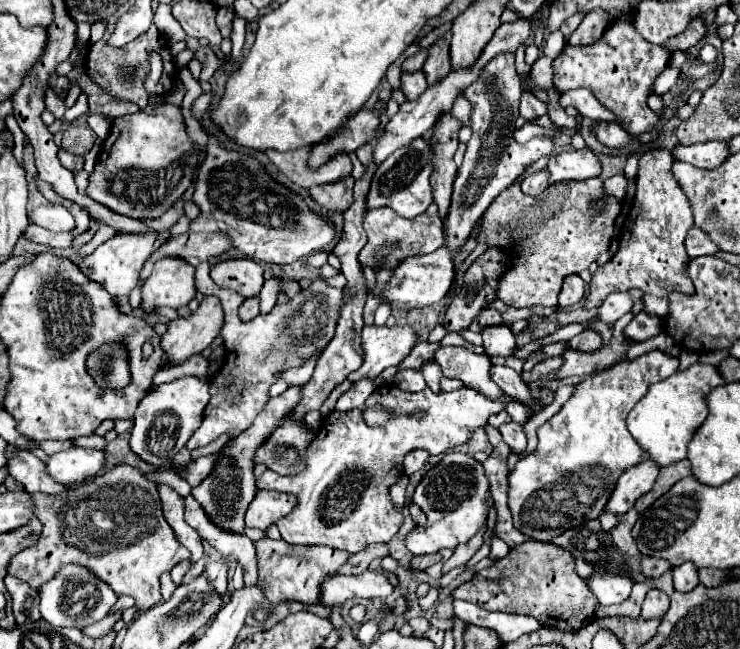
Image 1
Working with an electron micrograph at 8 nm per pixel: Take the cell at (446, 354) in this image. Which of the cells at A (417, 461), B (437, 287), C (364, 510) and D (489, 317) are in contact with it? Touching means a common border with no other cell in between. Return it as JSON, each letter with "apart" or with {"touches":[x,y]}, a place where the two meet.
{"A":"apart","B":"apart","C":{"touches":[482,393]},"D":"apart"}

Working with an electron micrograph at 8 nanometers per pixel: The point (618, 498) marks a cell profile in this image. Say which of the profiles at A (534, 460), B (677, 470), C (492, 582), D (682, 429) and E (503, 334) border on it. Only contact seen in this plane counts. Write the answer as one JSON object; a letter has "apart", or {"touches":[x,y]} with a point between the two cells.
{"A":{"touches":[618,481]},"B":{"touches":[650,489]},"C":"apart","D":{"touches":[655,462]},"E":"apart"}

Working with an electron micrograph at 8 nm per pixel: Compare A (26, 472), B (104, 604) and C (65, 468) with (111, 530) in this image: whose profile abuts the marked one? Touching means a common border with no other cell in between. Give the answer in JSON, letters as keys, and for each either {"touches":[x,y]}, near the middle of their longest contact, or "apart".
{"A":{"touches":[52,494]},"B":{"touches":[89,571]},"C":{"touches":[88,479]}}

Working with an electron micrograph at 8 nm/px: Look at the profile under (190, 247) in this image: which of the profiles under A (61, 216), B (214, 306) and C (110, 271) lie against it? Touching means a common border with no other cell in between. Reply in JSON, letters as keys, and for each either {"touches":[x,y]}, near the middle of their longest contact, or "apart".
{"A":"apart","B":"apart","C":{"touches":[144,265]}}

